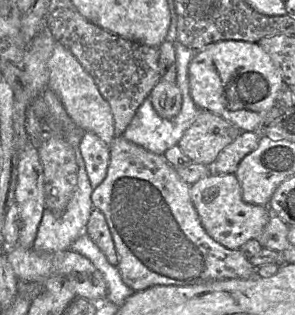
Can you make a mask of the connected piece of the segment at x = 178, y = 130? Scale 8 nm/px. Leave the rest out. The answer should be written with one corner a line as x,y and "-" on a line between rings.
190,87
181,94
181,110
172,119
159,116
149,97
145,99
122,136
149,152
164,155
167,150
178,145
200,110
191,97

